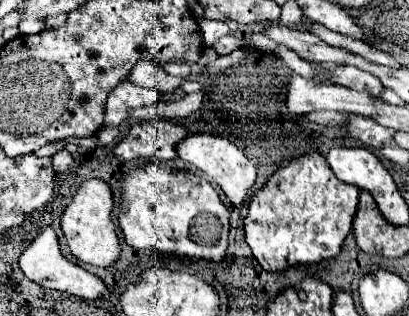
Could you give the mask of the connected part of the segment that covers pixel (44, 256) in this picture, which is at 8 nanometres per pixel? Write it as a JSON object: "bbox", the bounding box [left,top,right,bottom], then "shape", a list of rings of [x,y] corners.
{"bbox":[19,226,105,300],"shape":[[[47,226],[31,244],[29,248],[25,248],[19,256],[19,268],[23,270],[23,274],[41,284],[43,288],[51,288],[51,290],[59,290],[59,292],[67,292],[71,296],[77,296],[77,298],[87,298],[87,300],[97,300],[103,292],[105,292],[105,284],[93,276],[91,272],[79,268],[77,264],[69,262],[61,250],[59,250],[59,242],[57,242],[57,236],[53,232],[51,226]]]}

